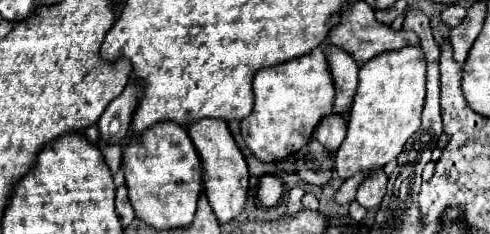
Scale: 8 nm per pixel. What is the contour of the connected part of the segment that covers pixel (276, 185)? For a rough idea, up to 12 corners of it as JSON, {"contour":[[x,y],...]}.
{"contour":[[265,176],[257,196],[263,206],[281,202],[281,180]]}

